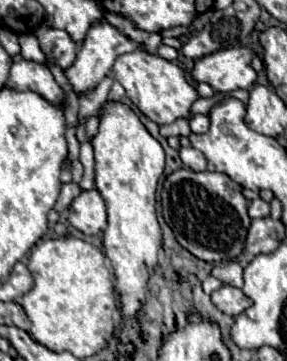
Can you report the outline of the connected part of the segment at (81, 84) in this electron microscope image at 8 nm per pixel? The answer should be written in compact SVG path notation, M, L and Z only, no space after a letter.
M95 20L93 24L97 24L97 26L89 28L87 40L83 42L83 46L81 46L81 50L79 50L73 66L65 72L65 76L69 78L69 82L71 82L71 86L73 86L73 90L77 94L93 90L111 72L111 66L113 66L113 62L115 62L117 56L121 56L125 52L135 52L135 50L143 48L139 42L133 42L129 36L121 34L115 26L111 26L105 20Z

